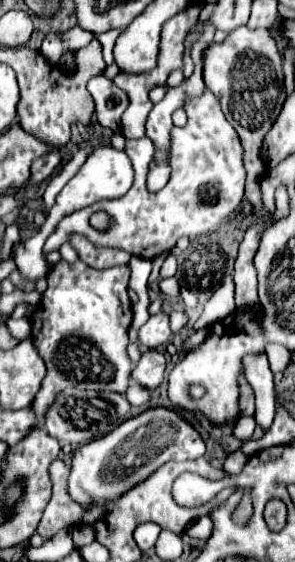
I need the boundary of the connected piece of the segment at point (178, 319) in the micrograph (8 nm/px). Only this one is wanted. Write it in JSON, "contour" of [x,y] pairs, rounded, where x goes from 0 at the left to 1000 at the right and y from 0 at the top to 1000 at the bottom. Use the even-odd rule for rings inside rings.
{"contour":[[[580,553],[573,557],[573,575],[580,575],[580,589],[607,593],[614,582],[634,578],[634,560],[620,553]]]}

